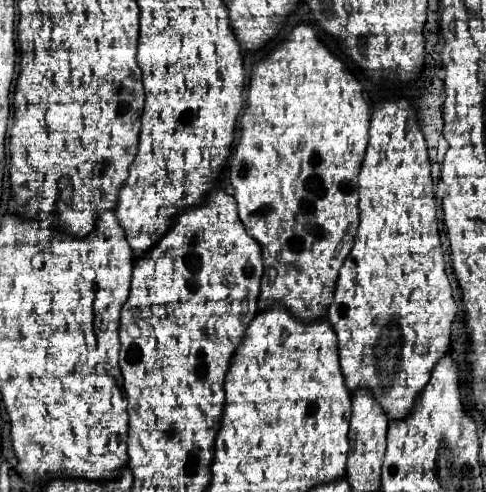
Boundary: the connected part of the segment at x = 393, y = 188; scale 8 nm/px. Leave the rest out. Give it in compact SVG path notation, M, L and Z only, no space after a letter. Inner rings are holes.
M405 99L375 105L359 185L361 223L355 245L339 271L327 321L337 335L341 373L347 389L351 389L351 393L357 389L371 391L389 421L399 417L405 419L405 415L413 411L415 399L429 383L433 367L449 351L451 323L457 313L457 303L445 275L427 143L417 125L415 111Z

